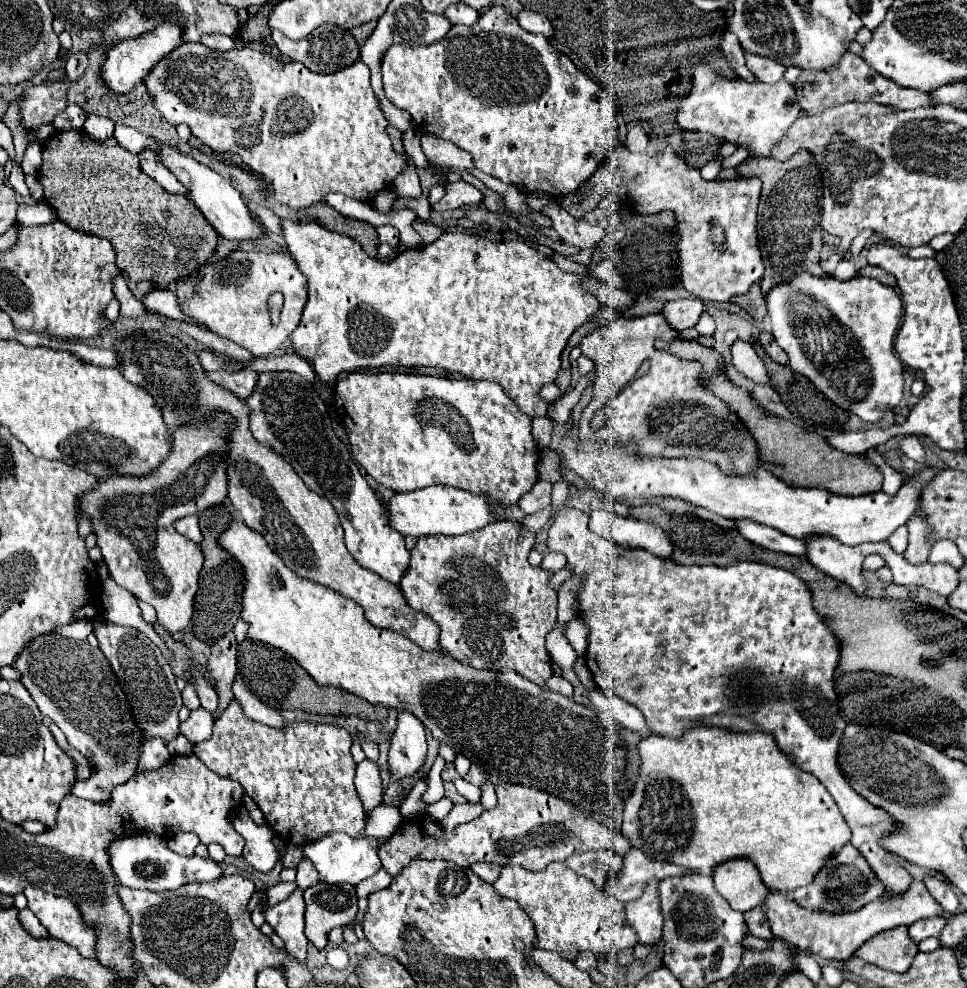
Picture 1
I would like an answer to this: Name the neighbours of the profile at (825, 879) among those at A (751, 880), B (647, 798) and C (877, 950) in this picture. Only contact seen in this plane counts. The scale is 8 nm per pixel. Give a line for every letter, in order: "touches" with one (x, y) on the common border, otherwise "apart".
A: apart
B: touches (820, 868)
C: apart

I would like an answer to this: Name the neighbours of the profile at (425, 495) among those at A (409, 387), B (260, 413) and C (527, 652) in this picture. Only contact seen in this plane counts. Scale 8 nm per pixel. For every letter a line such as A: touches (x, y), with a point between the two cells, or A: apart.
A: touches (449, 486)
B: touches (388, 522)
C: touches (456, 535)

